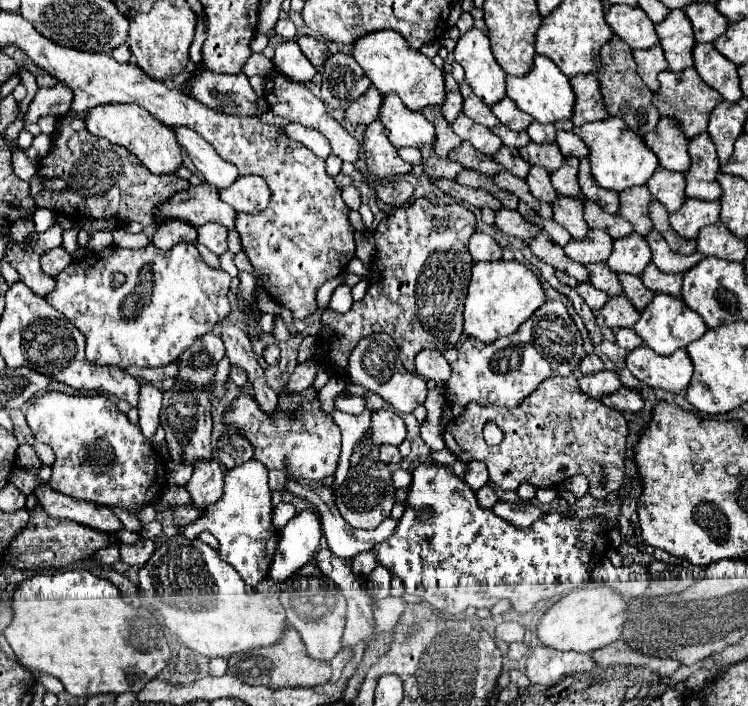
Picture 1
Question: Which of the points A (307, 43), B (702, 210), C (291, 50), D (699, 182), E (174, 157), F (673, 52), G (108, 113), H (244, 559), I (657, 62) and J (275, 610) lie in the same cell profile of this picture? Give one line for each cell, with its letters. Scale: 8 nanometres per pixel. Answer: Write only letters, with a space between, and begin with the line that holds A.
A
B
C
D
E G
F
H
I
J

